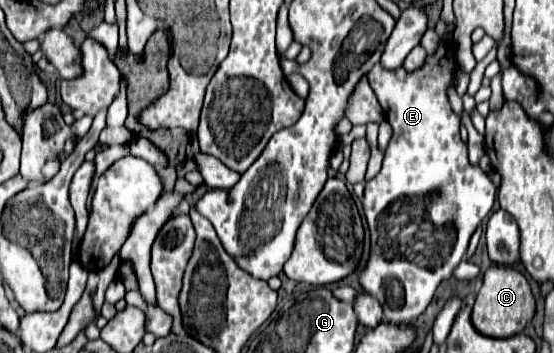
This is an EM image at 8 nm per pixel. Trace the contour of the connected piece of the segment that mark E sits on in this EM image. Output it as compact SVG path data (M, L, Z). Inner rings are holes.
M440 43L438 51L432 53L432 55L428 55L428 57L426 57L426 63L424 63L418 71L414 71L414 73L406 73L402 67L396 69L396 71L388 71L388 69L384 69L384 67L380 67L380 65L376 65L376 67L368 73L368 81L370 81L370 85L372 85L372 89L374 89L374 93L376 93L376 97L378 97L382 109L384 109L386 121L388 121L390 127L392 127L392 137L390 137L390 143L388 143L388 147L386 147L386 157L384 157L384 163L382 163L380 173L378 173L374 179L366 181L366 187L364 187L364 201L362 201L362 205L364 205L364 215L366 215L368 229L370 229L370 257L368 257L366 267L358 273L358 283L362 285L362 289L364 289L366 293L374 295L374 297L380 301L380 305L382 305L382 309L384 309L384 319L388 319L390 323L398 323L398 325L400 325L400 323L410 323L410 321L414 321L418 315L422 315L424 309L428 307L428 303L432 301L434 291L436 291L436 287L440 285L440 281L452 277L454 267L460 263L460 259L464 257L464 253L466 253L466 249L468 249L468 241L470 241L472 233L474 233L476 227L482 223L482 219L490 213L490 209L492 209L492 205L494 205L494 197L496 197L496 187L494 187L494 183L490 181L490 177L488 177L480 167L476 167L476 165L472 165L472 163L468 161L466 143L460 139L460 117L452 111L452 107L450 107L448 99L446 99L446 87L452 85L452 81L454 81L454 71L456 71L454 47L452 47L450 43ZM402 197L406 197L406 199L418 199L418 203L396 203L396 201L402 199Z

